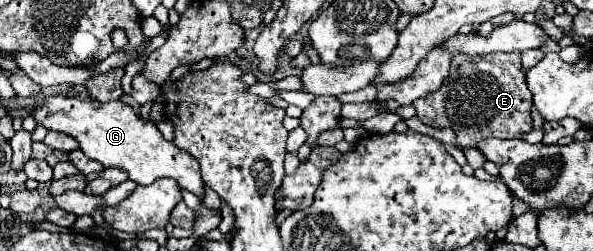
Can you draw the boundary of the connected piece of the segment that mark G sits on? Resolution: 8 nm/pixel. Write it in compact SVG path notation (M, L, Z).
M51 95L41 105L35 105L31 109L31 115L37 125L43 125L49 131L71 135L87 157L99 161L103 167L115 167L125 171L129 179L137 185L151 185L159 177L171 177L181 189L187 189L197 197L205 195L199 163L195 163L195 159L181 151L175 143L165 141L153 123L145 123L133 111L133 107L121 99L101 103L81 101L77 97Z

